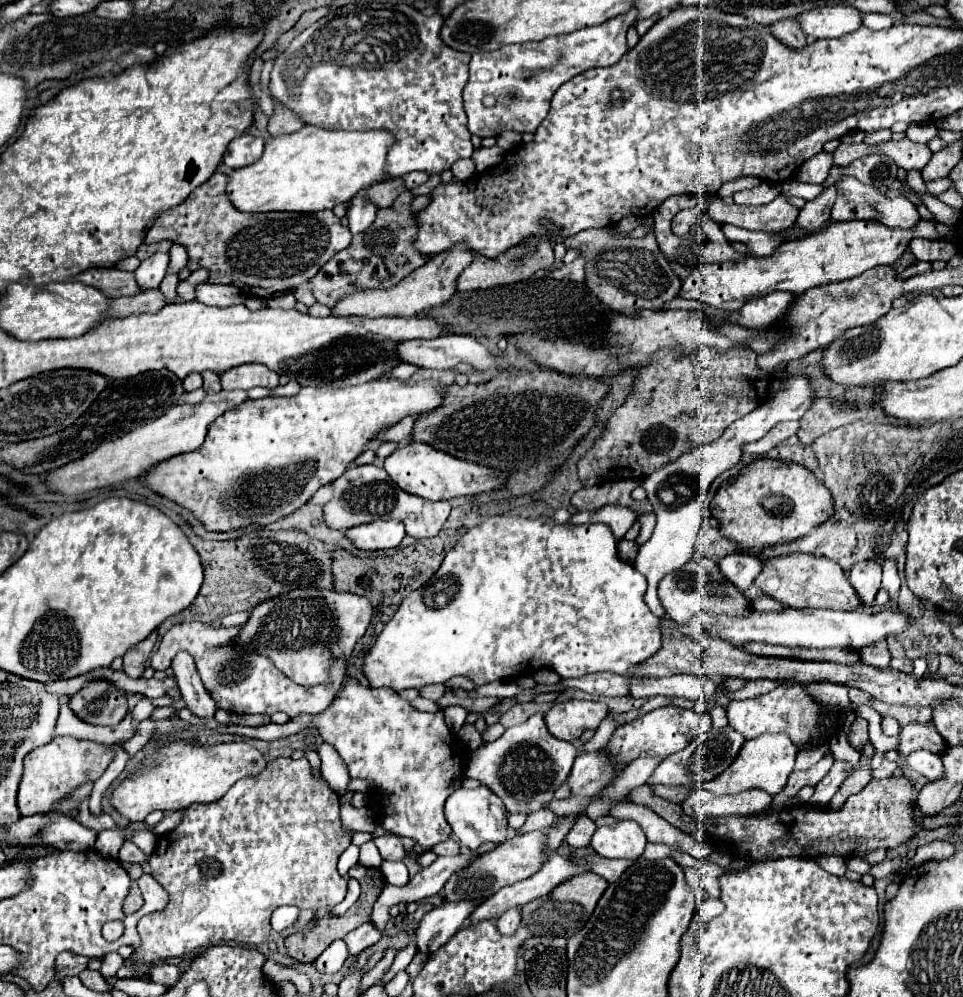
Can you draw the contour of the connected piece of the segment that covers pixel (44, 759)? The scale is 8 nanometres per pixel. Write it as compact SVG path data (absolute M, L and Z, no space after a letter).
M149 719L145 721L145 727L141 727L141 731L123 743L113 743L113 745L105 745L105 743L97 743L97 741L83 741L83 739L73 739L73 737L55 737L53 743L47 743L45 747L37 747L35 751L31 751L25 757L23 763L23 777L19 783L19 795L17 795L17 805L19 805L20 815L45 815L49 813L55 803L59 803L61 799L65 799L67 795L71 795L77 787L81 787L83 783L89 781L97 781L105 769L111 765L111 761L115 759L115 751L123 747L123 751L133 757L147 741L149 735L153 733L153 723L149 723Z

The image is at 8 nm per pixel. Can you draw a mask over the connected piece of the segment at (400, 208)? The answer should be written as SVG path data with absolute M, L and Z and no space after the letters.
M405 191L395 199L393 207L379 209L377 219L373 221L369 231L365 231L365 235L357 235L357 239L353 239L345 251L339 251L319 269L319 273L309 281L311 293L319 303L335 307L339 299L351 293L365 289L391 289L401 279L411 275L417 267L427 263L427 255L415 249L419 223L417 215L411 211L413 197L415 195L411 191Z

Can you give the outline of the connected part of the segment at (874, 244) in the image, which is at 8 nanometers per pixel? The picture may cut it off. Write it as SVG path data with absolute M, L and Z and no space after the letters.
M919 219L919 223L911 229L901 227L885 227L877 221L829 221L821 231L785 241L775 255L767 259L751 259L747 257L741 263L703 263L691 269L687 279L683 279L683 287L679 295L683 299L695 299L713 309L721 311L737 311L745 301L763 297L771 291L791 291L801 293L815 285L825 285L833 281L853 279L867 269L877 265L893 265L903 251L909 247L911 239L935 239L935 225L929 219Z

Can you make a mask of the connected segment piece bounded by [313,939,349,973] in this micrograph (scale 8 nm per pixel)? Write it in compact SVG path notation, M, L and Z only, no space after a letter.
M343 939L335 941L323 955L317 957L317 963L313 963L321 973L335 973L343 967L345 959L349 957L349 951L347 951L347 945Z

